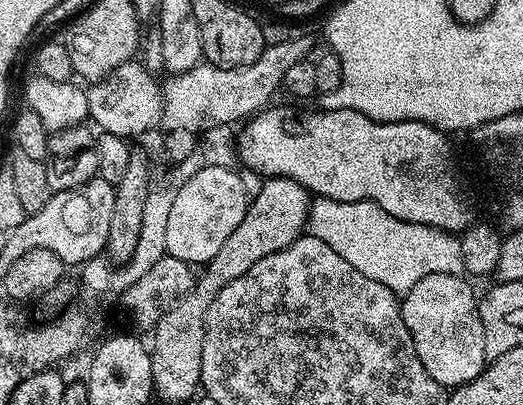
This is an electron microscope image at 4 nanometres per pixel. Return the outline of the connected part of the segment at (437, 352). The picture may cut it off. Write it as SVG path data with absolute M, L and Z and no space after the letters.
M427 275L401 299L401 318L411 331L412 343L424 369L446 389L474 381L488 362L477 293L464 276Z

